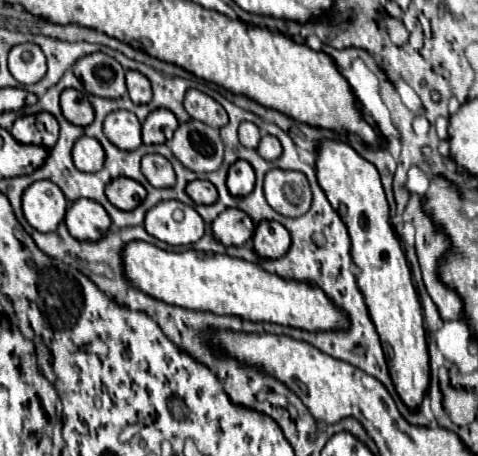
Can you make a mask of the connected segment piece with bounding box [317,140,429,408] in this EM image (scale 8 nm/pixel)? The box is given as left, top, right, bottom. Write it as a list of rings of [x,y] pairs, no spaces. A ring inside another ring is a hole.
[[[325,140],[317,152],[317,180],[333,210],[341,216],[351,238],[351,258],[359,268],[357,286],[377,328],[397,394],[409,408],[417,408],[429,388],[429,354],[423,308],[413,284],[405,250],[393,230],[389,202],[377,168],[343,142]]]

